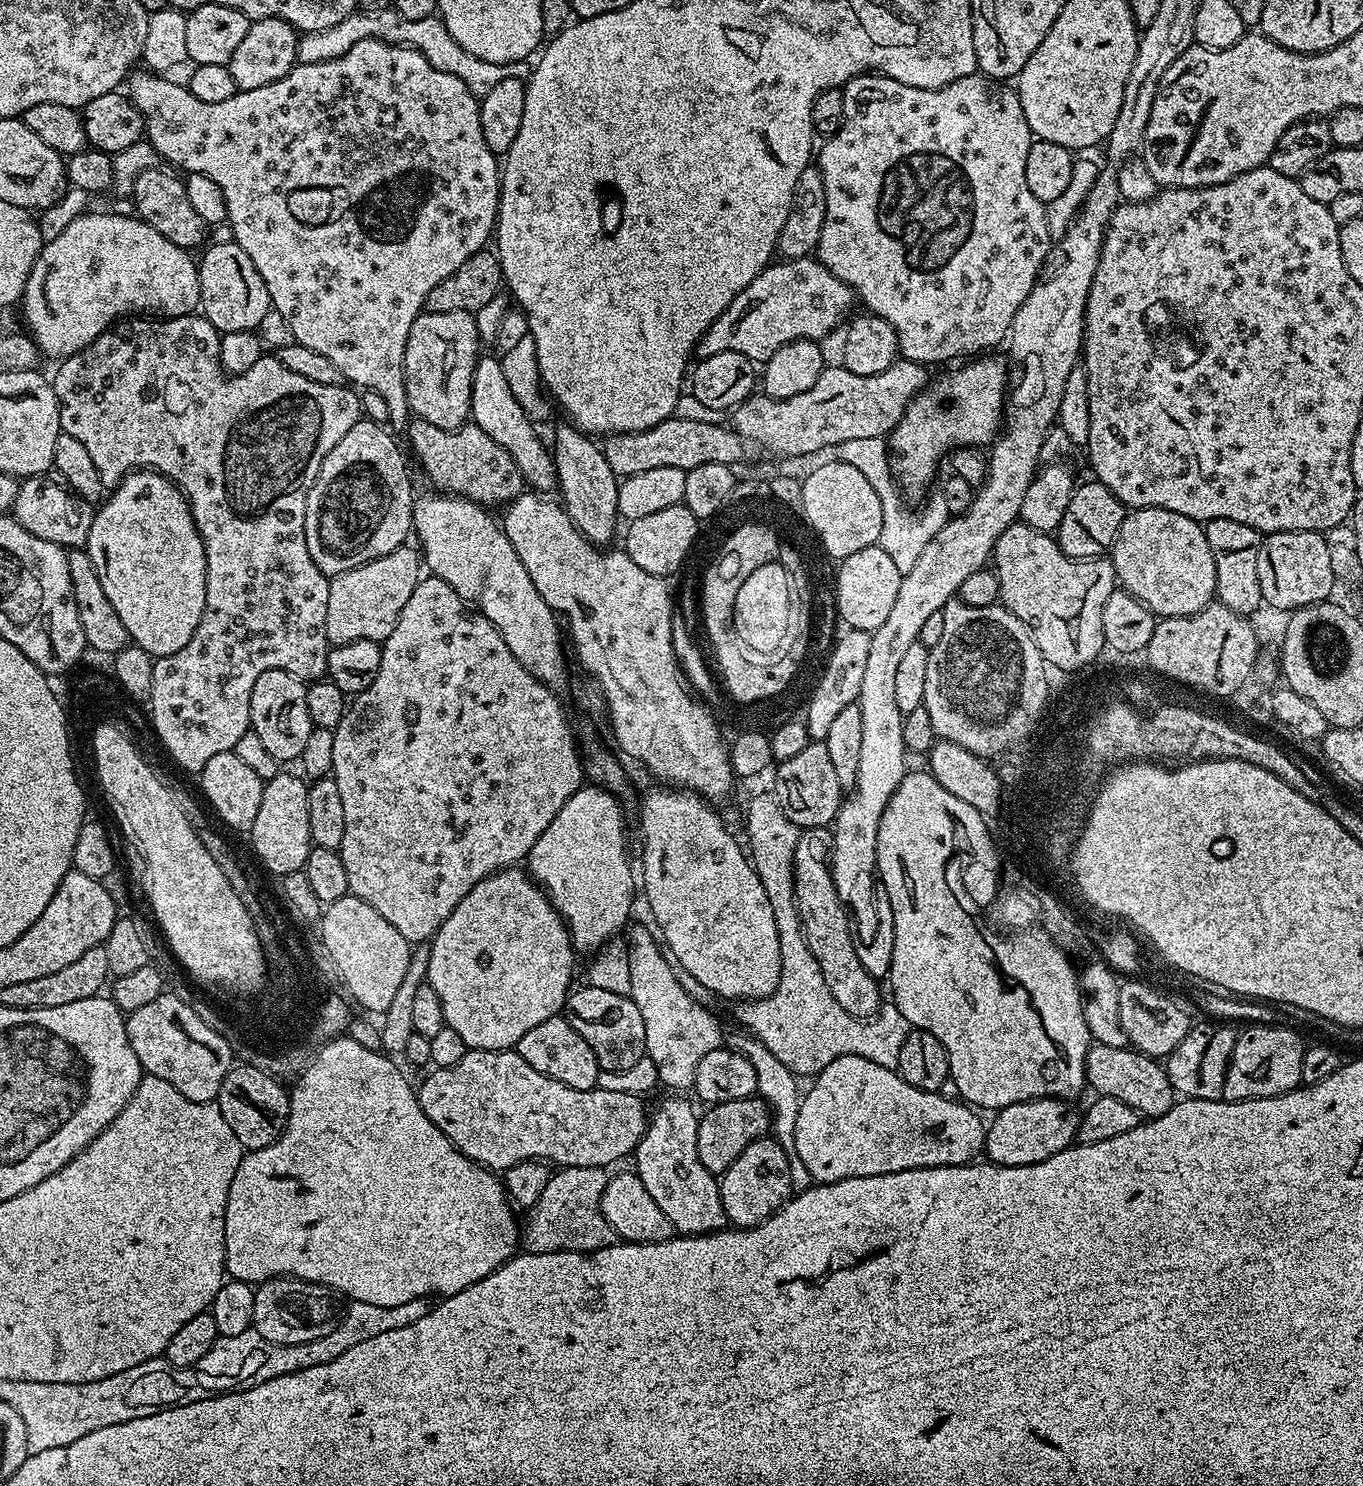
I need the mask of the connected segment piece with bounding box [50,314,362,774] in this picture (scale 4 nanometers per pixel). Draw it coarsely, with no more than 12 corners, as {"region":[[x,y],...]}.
{"region":[[200,314],[50,380],[105,489],[172,481],[206,554],[151,731],[199,774],[258,674],[327,673],[306,498],[362,418]]}

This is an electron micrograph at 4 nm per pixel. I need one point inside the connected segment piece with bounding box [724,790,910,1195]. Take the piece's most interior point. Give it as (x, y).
(803, 1029)

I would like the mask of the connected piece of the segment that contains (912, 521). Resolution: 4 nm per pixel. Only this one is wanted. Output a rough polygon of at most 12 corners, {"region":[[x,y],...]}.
{"region":[[884,436],[837,444],[882,502],[879,548],[900,573],[914,567],[950,519],[946,501],[927,497],[911,512],[892,478]]}

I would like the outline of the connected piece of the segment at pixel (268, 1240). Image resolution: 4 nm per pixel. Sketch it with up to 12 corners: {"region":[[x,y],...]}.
{"region":[[321,1043],[224,1267],[374,1306],[517,1255],[501,1177],[375,1047]]}

